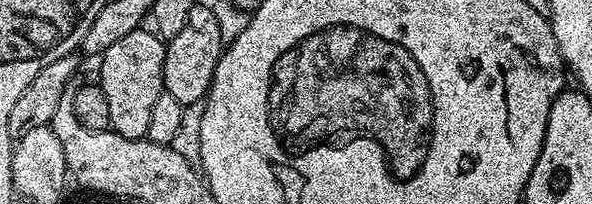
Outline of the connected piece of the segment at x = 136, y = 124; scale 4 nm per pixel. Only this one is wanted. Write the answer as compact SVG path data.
M142 27L133 30L133 34L125 34L125 38L113 42L113 46L109 46L109 50L105 50L97 60L97 82L101 90L105 90L110 131L121 134L121 138L141 140L146 137L153 105L164 92L163 71L167 46L154 31L147 31L146 27Z

